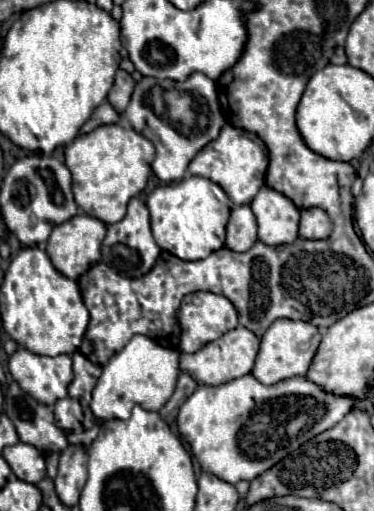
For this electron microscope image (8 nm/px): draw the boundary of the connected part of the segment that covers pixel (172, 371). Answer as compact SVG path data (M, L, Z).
M138 334L102 368L102 376L98 378L98 384L92 392L90 408L100 420L126 420L130 418L130 410L134 408L134 404L140 404L144 410L158 412L174 392L178 374L180 352L158 346L152 338Z

